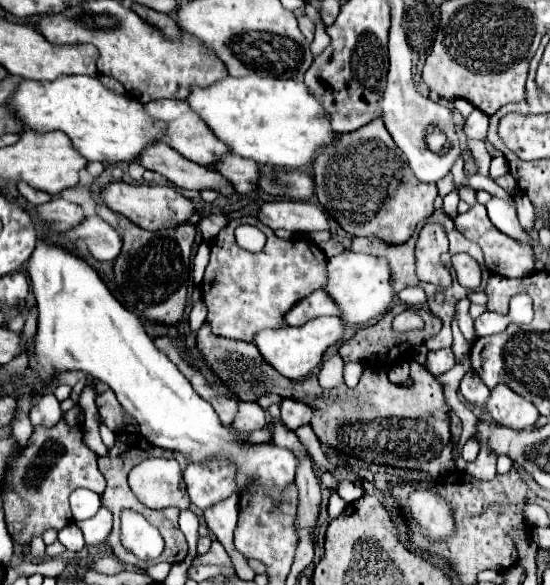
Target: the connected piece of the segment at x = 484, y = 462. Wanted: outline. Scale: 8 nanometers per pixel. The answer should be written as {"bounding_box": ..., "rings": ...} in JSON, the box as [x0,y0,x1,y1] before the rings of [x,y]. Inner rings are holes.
{"bounding_box":[457,446,497,480],"rings":[[[481,446],[481,452],[473,462],[465,462],[463,458],[457,458],[457,468],[465,470],[467,474],[471,474],[479,480],[493,480],[497,474],[495,462],[497,462],[497,454],[485,446]]]}

